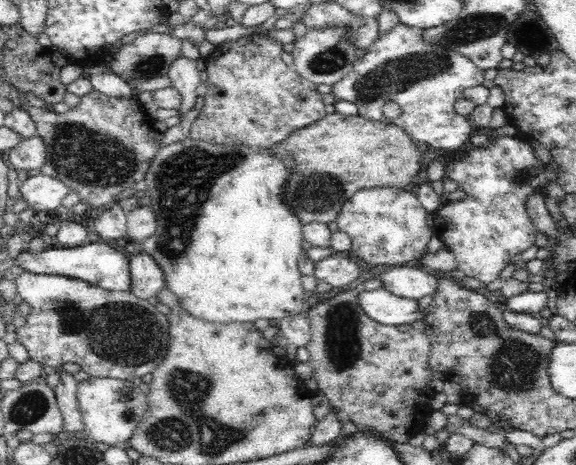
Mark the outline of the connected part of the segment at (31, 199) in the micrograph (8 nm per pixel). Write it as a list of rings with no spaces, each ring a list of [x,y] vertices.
[[[39,174],[29,176],[19,187],[22,199],[38,211],[60,210],[69,188],[57,178]]]

